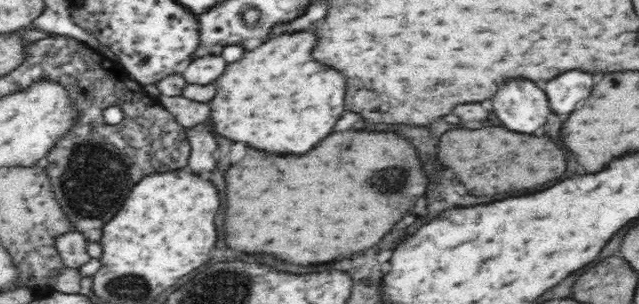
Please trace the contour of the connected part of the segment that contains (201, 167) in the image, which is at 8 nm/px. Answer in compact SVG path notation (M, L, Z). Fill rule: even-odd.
M202 123L195 124L185 128L185 137L190 145L186 164L188 170L192 170L194 174L210 172L214 168L214 164L216 164L216 160L212 158L216 142L214 142L210 130Z

